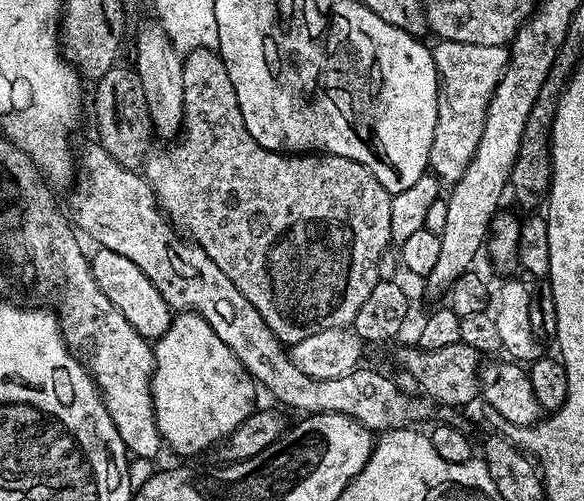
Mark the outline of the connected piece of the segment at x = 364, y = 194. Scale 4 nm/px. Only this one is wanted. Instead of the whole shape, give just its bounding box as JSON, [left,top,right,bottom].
[143,48,393,346]

